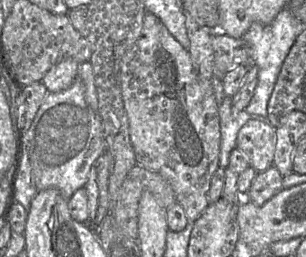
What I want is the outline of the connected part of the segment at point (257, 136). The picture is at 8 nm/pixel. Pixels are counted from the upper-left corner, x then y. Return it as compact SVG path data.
M252 116L237 134L236 148L248 156L250 167L257 173L273 166L275 129L267 117Z

